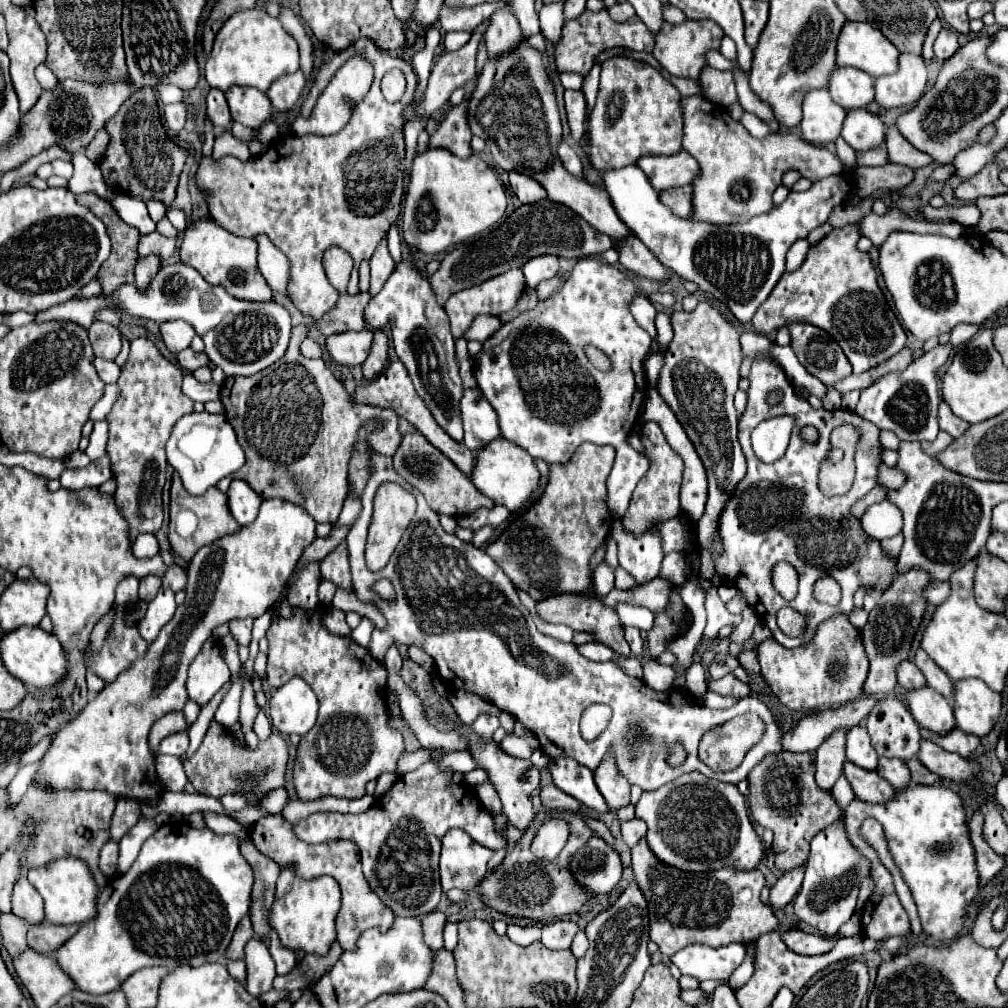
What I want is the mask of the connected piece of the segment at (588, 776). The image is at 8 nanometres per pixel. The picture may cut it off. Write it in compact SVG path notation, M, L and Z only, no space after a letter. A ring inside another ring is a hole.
M569 757L551 759L549 769L551 769L551 775L553 775L553 783L559 789L563 789L565 793L573 795L587 809L593 809L593 811L599 811L599 813L609 811L603 795L599 793L595 781L593 781L593 771L585 769L583 765L577 765L577 761L573 761Z

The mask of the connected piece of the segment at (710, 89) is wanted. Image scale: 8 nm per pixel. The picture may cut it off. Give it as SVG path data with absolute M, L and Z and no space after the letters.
M707 67L703 77L701 77L705 95L709 97L709 101L729 107L733 103L737 103L737 91L735 91L735 79L733 73L729 71L717 71L713 67Z

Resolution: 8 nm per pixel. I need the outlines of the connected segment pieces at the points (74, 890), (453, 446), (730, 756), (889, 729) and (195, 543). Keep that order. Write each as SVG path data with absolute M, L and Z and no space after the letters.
M59 857L41 867L33 867L27 873L29 883L39 891L45 901L45 919L55 925L81 925L97 917L97 883L89 865L77 857Z
M393 361L375 381L371 381L371 385L367 385L367 387L357 387L357 389L355 389L355 395L353 395L353 401L355 401L355 403L367 403L367 405L375 405L375 407L393 409L399 417L405 417L419 433L423 433L439 451L443 451L465 475L471 475L471 471L473 471L473 467L475 467L475 453L469 451L463 443L453 441L453 439L437 425L437 421L433 421L431 411L423 405L421 397L417 397L417 393L415 393L415 389L413 389L413 383L409 381L409 373L407 373L407 369L401 365L401 361Z
M745 713L733 721L705 733L699 757L715 771L733 771L741 765L747 751L761 741L765 723L757 713Z
M883 697L867 717L867 733L879 757L909 761L919 753L921 733L907 705L897 697Z
M173 473L173 483L171 483L171 505L169 505L169 543L171 547L185 557L187 561L193 559L197 549L203 545L209 545L225 535L233 535L241 529L237 521L233 519L229 505L227 505L227 495L221 493L217 487L205 491L203 495L189 495L187 489L181 483L181 477Z

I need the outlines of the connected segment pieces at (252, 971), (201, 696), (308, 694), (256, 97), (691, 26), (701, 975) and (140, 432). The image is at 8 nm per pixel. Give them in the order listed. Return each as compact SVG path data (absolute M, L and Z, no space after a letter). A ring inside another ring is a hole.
M253 937L245 945L245 963L247 963L247 991L253 997L259 997L267 991L273 989L273 979L275 979L275 961L263 941L257 941Z
M215 637L205 641L201 653L189 665L187 691L189 699L197 701L197 705L207 705L211 697L229 681L231 671L223 659L221 645Z
M295 677L271 693L269 721L279 733L305 735L313 727L315 719L317 697L305 681Z
M229 89L225 93L233 121L257 129L273 119L273 105L269 97L257 89Z
M685 19L683 23L677 23L677 25L663 21L661 29L657 33L657 43L655 43L653 55L667 73L671 73L675 77L699 79L701 71L707 67L707 51L719 51L723 35L725 35L723 29L711 19L701 19L701 21Z
M731 943L721 949L709 949L707 945L689 945L671 957L673 965L677 965L683 975L691 975L699 981L705 981L705 979L725 981L743 963L743 959L745 959L745 945L741 945L741 943Z
M145 337L131 341L129 359L121 367L121 377L117 381L117 385L121 387L121 397L115 401L111 413L107 415L107 421L109 421L107 455L111 457L111 469L113 469L113 475L117 479L117 491L115 491L117 505L121 509L123 517L129 519L131 541L139 533L155 533L163 525L161 491L163 491L163 485L165 485L165 467L167 467L165 443L171 435L175 421L179 421L187 413L193 413L193 401L181 393L181 379L183 379L181 367L167 361L159 353L159 349L155 347L153 341L149 341Z

